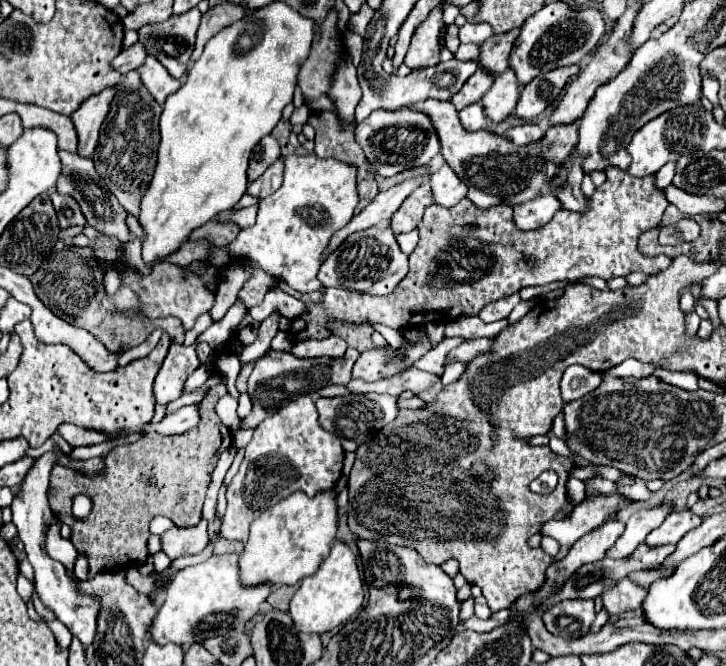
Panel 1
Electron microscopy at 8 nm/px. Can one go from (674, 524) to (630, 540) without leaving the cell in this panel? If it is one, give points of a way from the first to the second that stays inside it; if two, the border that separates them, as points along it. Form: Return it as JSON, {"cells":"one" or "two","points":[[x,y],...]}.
{"cells":"two","points":[[645,543],[647,535],[654,528],[661,526],[662,522],[671,512]]}

